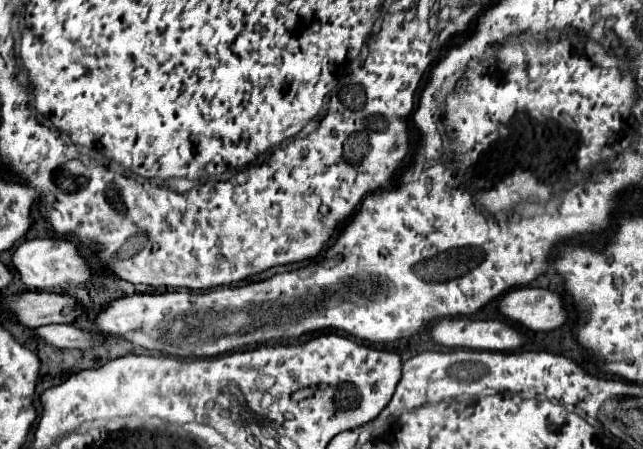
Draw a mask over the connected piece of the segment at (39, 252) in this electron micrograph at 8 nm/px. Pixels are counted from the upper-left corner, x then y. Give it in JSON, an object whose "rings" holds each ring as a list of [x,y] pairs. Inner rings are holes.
{"rings":[[[62,237],[24,241],[12,253],[12,263],[14,263],[22,283],[30,289],[54,289],[54,287],[78,285],[90,277],[90,269],[86,265],[86,259],[78,253],[78,249],[72,241],[62,239]]]}

